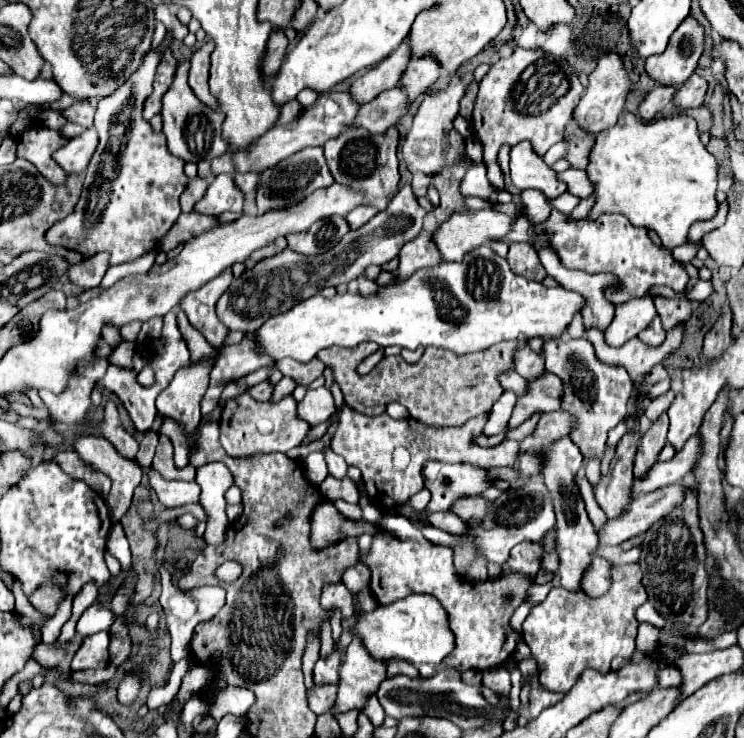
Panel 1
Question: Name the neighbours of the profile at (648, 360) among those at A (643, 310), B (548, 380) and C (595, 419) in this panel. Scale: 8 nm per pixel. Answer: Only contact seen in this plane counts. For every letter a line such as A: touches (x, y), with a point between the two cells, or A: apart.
A: touches (616, 346)
B: apart
C: touches (608, 363)

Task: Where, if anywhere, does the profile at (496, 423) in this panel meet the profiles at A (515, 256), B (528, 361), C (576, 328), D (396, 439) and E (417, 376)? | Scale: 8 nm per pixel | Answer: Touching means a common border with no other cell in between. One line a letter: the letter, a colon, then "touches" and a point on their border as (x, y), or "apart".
A: apart
B: apart
C: apart
D: touches (484, 422)
E: touches (496, 401)

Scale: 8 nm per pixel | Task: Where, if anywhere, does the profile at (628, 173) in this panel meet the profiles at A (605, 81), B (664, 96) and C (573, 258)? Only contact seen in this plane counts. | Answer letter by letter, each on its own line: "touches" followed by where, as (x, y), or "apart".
A: touches (611, 126)
B: touches (641, 118)
C: touches (620, 214)

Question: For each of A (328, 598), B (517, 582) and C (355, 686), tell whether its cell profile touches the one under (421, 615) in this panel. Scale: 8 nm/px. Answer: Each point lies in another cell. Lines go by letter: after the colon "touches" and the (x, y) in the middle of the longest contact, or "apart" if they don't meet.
A: touches (348, 617)
B: touches (440, 606)
C: touches (368, 651)

